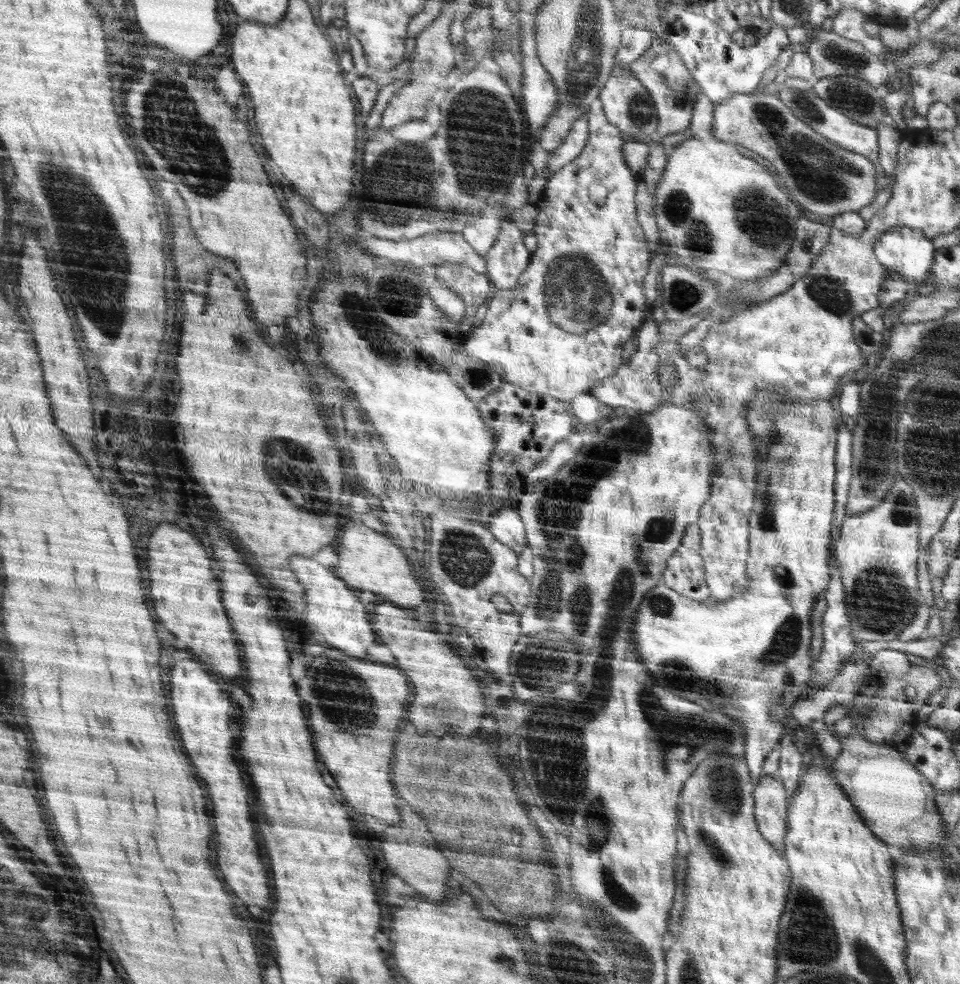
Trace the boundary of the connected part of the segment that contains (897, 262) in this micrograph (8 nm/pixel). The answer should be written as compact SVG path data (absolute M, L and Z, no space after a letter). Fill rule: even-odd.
M909 226L880 233L875 254L880 263L901 274L913 291L924 284L922 280L935 264L932 239L921 230Z

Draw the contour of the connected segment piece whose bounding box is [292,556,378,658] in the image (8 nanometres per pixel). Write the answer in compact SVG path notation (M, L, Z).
M292 558L292 570L296 570L296 576L300 582L304 582L306 588L306 626L312 632L322 634L324 642L328 642L334 648L344 650L346 654L352 654L354 658L368 658L368 648L378 644L378 638L374 634L372 622L368 618L368 612L364 604L358 600L358 592L350 588L344 580L334 576L328 568L320 566L314 558Z

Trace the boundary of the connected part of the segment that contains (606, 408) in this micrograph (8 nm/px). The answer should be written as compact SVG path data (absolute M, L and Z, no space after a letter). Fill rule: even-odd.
M590 392L579 394L570 401L570 411L574 414L579 426L592 427L613 416L610 405L600 402Z

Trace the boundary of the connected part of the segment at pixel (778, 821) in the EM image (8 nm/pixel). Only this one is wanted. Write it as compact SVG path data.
M764 775L756 783L756 822L764 839L784 854L787 833L788 795L776 775Z

